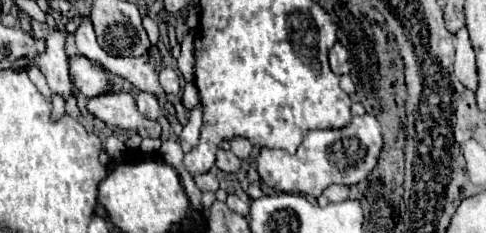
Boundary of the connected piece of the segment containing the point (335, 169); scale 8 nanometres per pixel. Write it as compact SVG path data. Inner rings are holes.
M364 115L364 117L352 117L350 125L342 129L308 131L294 155L282 149L262 147L260 153L256 155L256 169L262 183L276 191L320 197L322 191L334 183L354 185L364 181L368 173L376 167L380 149L382 149L380 123L372 115Z

